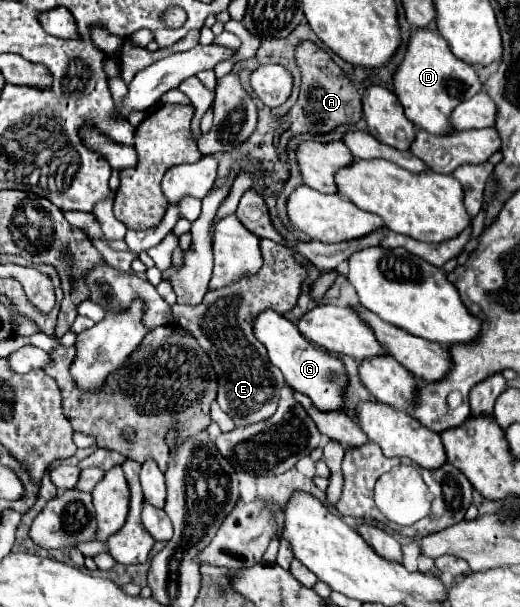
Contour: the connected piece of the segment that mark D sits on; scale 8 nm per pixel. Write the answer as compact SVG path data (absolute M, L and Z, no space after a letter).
M412 27L406 45L406 55L394 73L394 93L398 95L406 117L428 133L448 133L448 117L452 109L464 99L476 95L482 87L478 73L472 65L452 57L448 43L432 27Z

